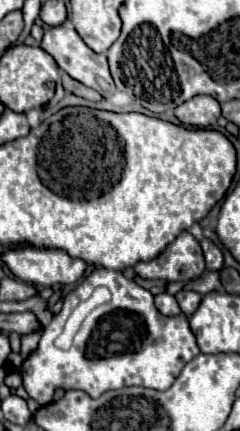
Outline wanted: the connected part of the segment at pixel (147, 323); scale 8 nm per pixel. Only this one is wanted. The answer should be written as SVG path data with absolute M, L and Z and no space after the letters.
M94 268L64 298L62 310L54 316L48 328L60 328L60 320L68 318L68 308L74 308L80 300L88 298L96 286L110 288L112 300L110 304L98 306L90 312L90 318L76 334L72 348L60 350L54 346L54 342L38 342L38 348L22 360L22 386L40 406L50 404L58 388L82 390L90 394L90 398L98 398L108 390L118 390L124 386L168 390L184 364L200 354L184 314L162 316L154 306L154 296L146 288L138 286L134 280L128 280L122 272L106 268Z

